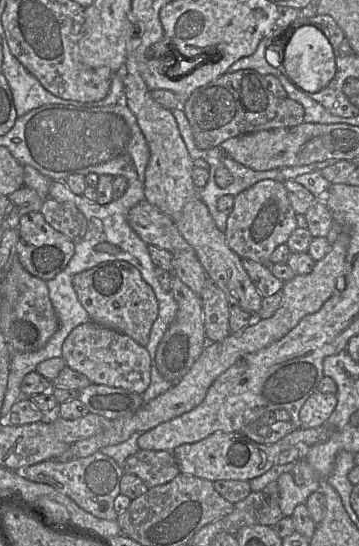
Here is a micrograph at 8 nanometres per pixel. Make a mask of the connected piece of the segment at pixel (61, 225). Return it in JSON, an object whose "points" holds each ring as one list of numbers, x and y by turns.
{"points":[[45,199,40,213,46,222,58,232,63,233,74,243,83,239,87,232,87,219,71,202]]}

